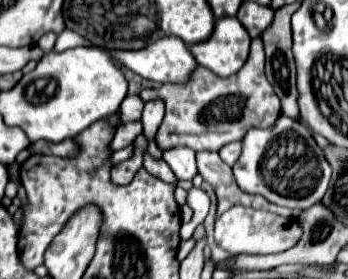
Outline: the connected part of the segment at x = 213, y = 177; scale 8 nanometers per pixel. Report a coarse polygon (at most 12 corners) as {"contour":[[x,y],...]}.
{"contour":[[196,152],[198,172],[216,190],[218,216],[236,204],[296,218],[300,210],[242,192],[218,152]]}

